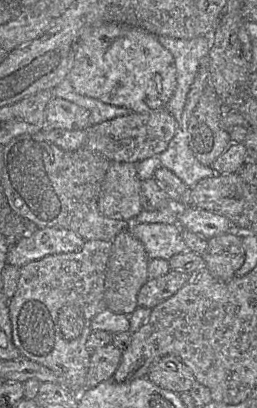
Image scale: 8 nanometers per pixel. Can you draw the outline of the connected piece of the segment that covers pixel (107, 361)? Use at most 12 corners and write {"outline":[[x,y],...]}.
{"outline":[[113,343],[91,355],[86,388],[113,378],[123,351]]}

